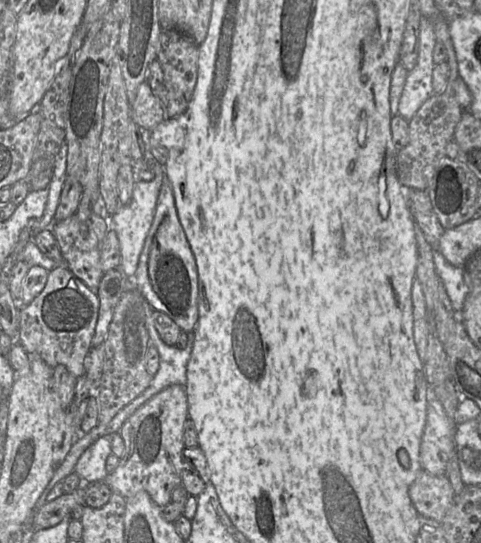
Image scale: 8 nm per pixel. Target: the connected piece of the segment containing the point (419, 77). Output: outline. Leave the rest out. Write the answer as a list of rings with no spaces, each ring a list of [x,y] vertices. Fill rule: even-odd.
[[[422,16],[417,63],[413,70],[408,72],[398,107],[398,115],[408,121],[434,95],[432,86],[435,67],[433,50],[436,43],[433,21]]]

